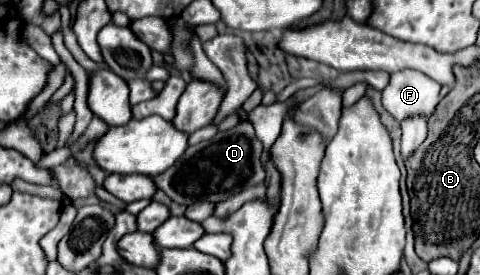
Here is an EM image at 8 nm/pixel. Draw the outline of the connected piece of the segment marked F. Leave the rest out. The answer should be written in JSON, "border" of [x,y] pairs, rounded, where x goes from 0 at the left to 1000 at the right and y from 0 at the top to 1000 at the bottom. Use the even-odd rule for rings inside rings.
{"border":[[[821,262],[796,327],[796,385],[825,444],[863,422],[896,429],[917,371],[917,313],[871,262]]]}

